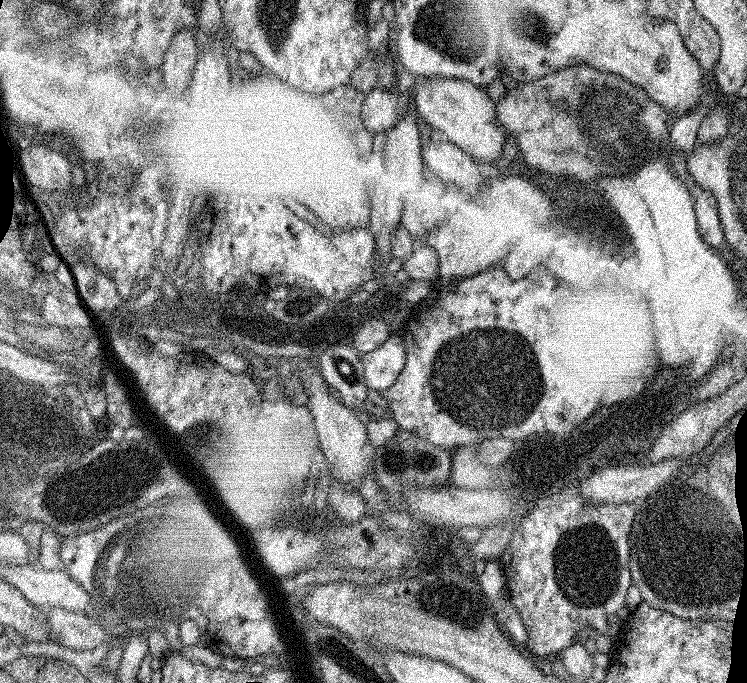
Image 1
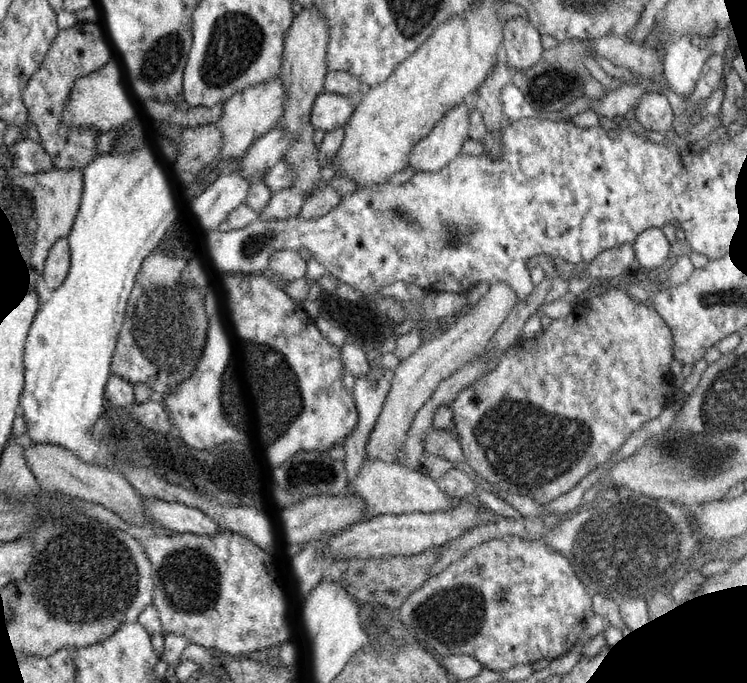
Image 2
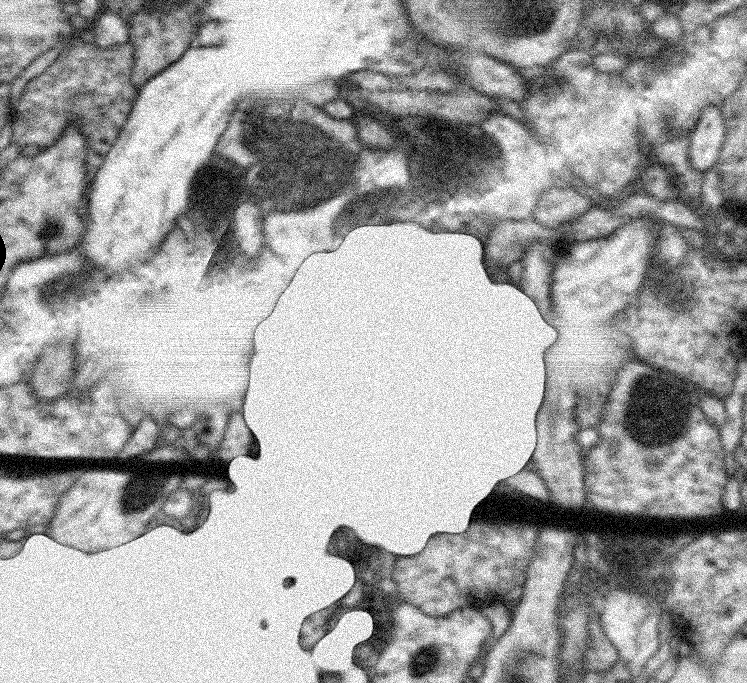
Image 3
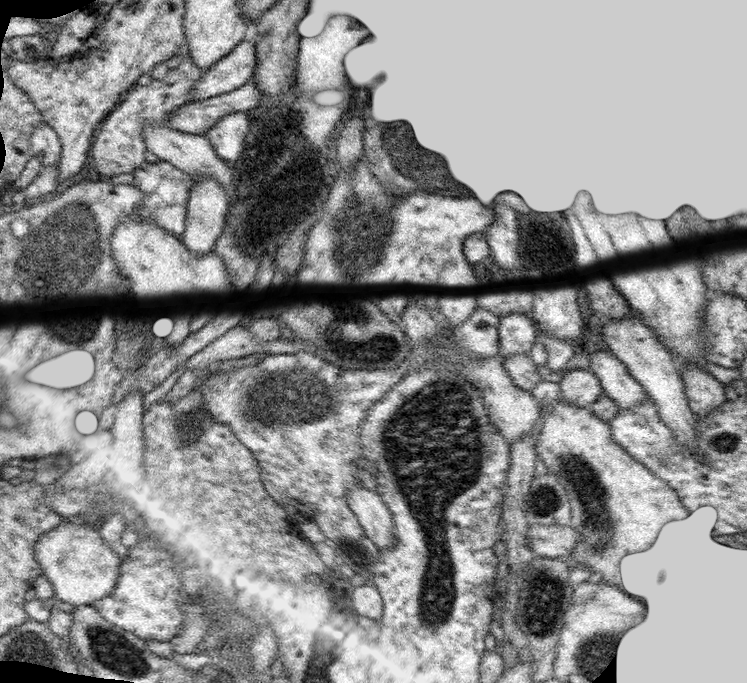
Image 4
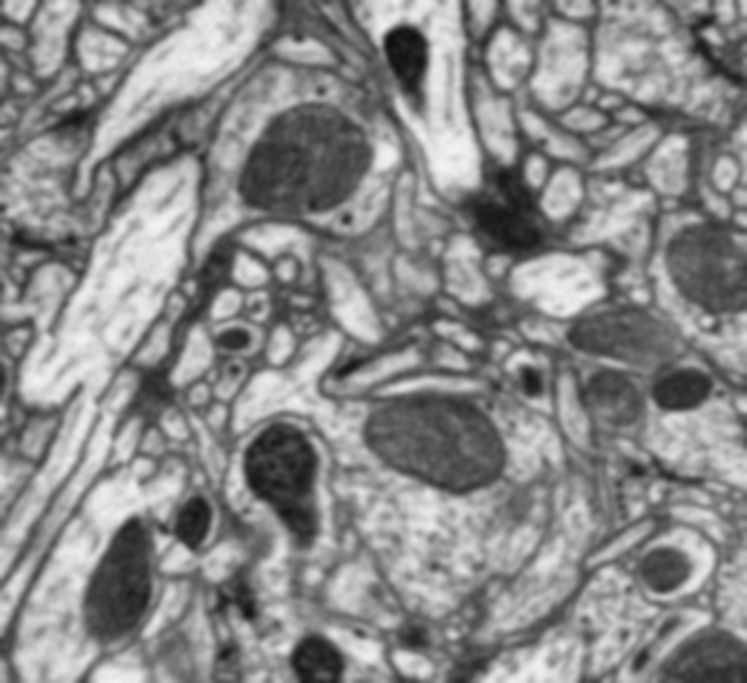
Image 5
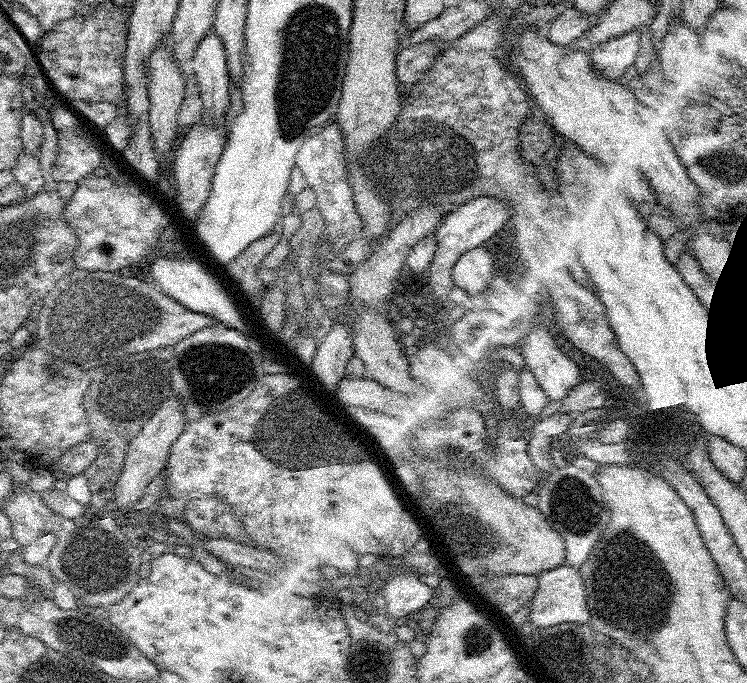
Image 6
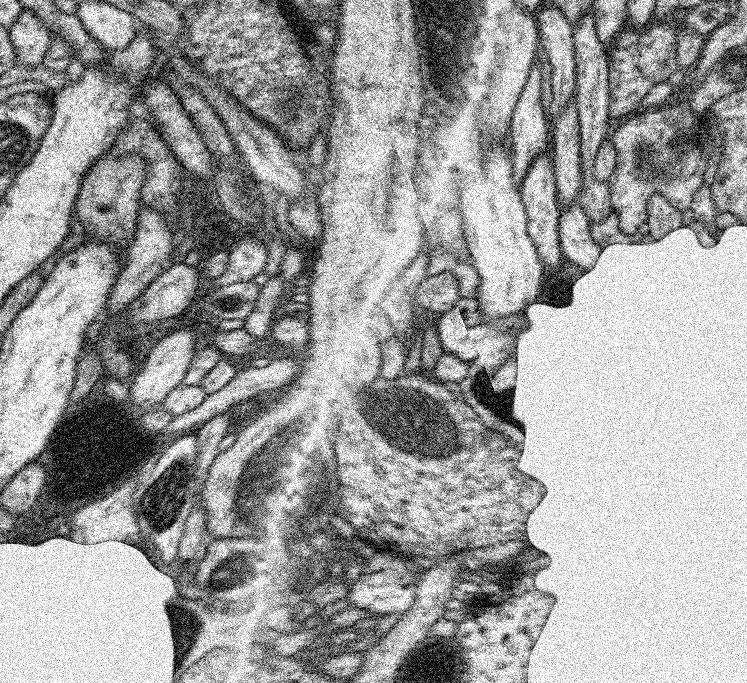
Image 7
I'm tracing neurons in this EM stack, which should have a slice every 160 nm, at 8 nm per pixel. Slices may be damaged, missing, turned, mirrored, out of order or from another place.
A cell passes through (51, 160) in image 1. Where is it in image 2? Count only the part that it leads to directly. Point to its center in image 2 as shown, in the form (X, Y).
(653, 112)

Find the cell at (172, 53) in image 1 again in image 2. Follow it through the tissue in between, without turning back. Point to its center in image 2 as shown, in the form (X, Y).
(522, 46)

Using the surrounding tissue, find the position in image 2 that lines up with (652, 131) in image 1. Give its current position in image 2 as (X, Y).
(105, 163)

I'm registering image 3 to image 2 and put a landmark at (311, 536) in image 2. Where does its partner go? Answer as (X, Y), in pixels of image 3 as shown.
(514, 273)

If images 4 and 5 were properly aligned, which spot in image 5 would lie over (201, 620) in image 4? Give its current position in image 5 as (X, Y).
(586, 658)

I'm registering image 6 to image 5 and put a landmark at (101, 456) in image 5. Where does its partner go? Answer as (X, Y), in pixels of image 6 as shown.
(661, 457)

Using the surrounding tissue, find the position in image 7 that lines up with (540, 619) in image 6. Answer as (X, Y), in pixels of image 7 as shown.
(196, 597)

